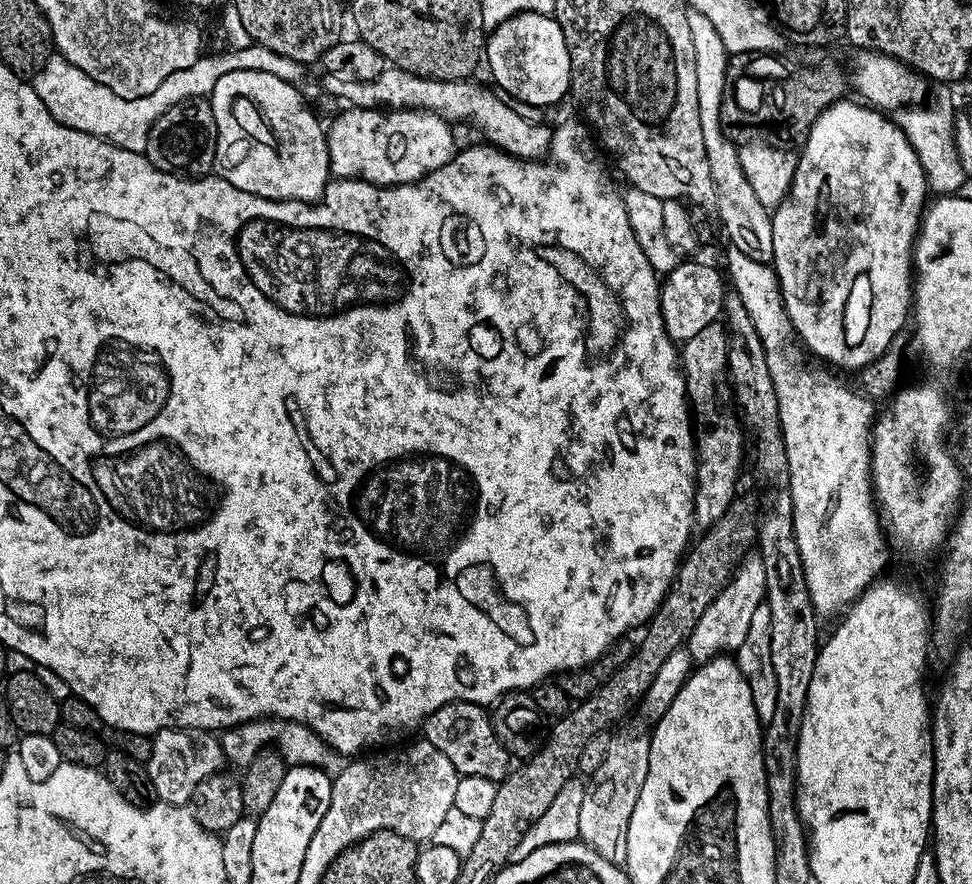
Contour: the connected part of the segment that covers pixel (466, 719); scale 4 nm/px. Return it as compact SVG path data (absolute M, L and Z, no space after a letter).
M463 702L443 704L424 719L422 736L438 750L442 750L450 762L454 762L454 770L461 776L481 776L497 782L508 776L510 754L494 734L489 713L481 705Z

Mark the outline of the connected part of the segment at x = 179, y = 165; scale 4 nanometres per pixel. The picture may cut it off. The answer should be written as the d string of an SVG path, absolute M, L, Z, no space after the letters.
M197 98L194 100L183 100L178 102L178 106L170 106L154 122L154 126L148 135L146 150L144 155L148 161L158 170L169 172L175 176L186 176L189 178L199 178L207 176L213 171L216 163L216 139L218 130L214 122L214 110L212 101L208 98Z

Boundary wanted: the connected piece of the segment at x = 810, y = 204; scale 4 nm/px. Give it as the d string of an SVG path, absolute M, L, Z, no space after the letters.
M848 99L835 100L829 108L822 110L822 114L818 114L814 126L802 141L802 147L798 152L797 170L793 175L787 196L771 213L774 230L774 254L771 265L776 269L776 277L780 283L780 297L798 340L800 336L801 342L806 344L814 355L821 356L826 363L833 364L836 368L861 370L883 355L892 342L900 336L898 335L900 327L904 323L906 325L909 323L914 299L914 245L916 234L920 231L921 219L930 200L930 189L922 162L919 160L919 153L907 140L906 134L896 121L867 103L855 104Z

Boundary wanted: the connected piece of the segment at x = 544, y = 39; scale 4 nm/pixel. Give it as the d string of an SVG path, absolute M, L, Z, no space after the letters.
M521 12L502 21L485 39L484 60L490 63L490 72L504 94L530 106L543 108L567 97L571 91L570 54L562 28L553 15Z

